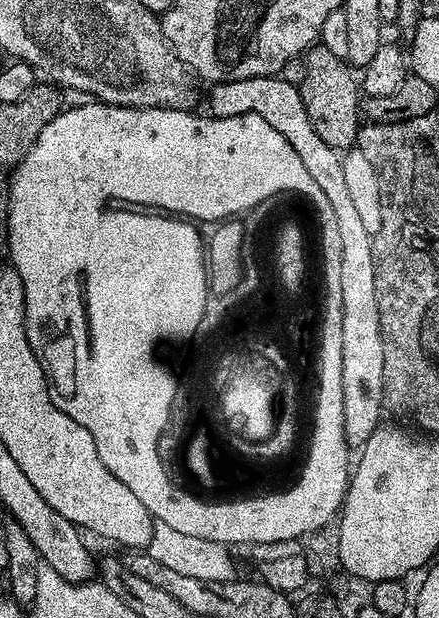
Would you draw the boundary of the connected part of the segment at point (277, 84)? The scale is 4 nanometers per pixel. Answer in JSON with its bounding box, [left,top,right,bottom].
[205,75,385,449]

